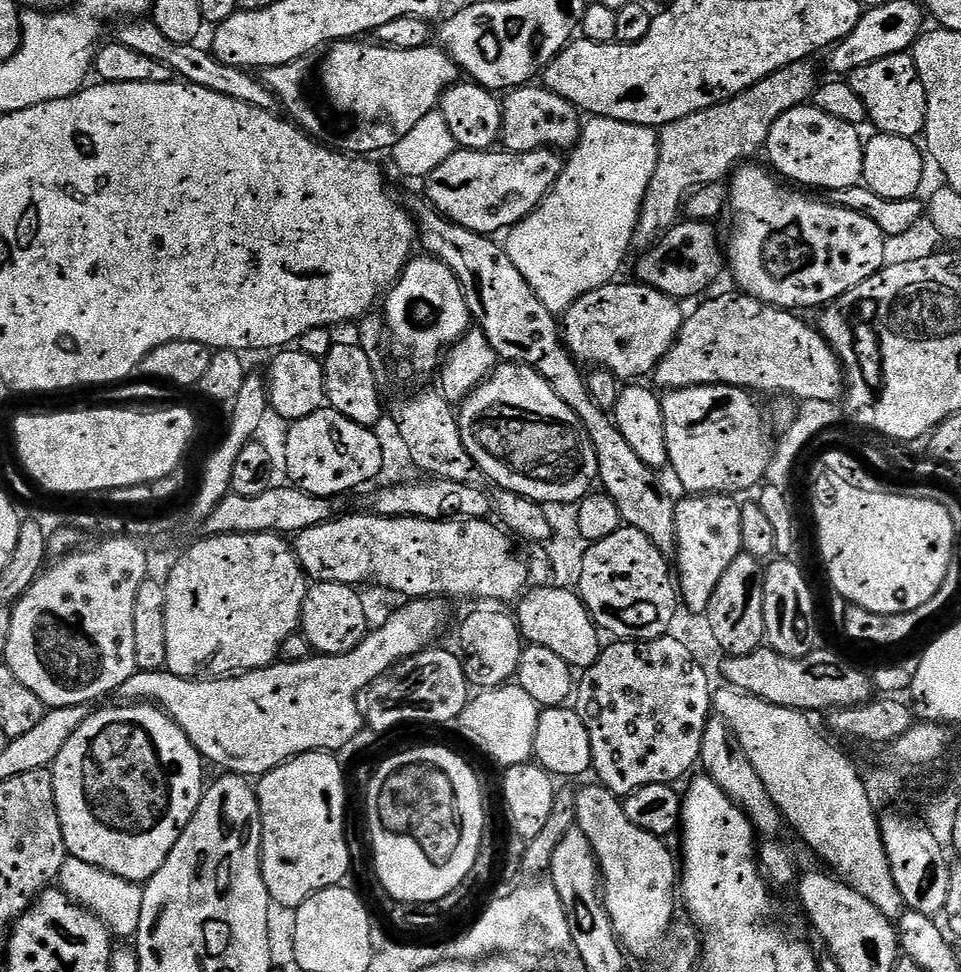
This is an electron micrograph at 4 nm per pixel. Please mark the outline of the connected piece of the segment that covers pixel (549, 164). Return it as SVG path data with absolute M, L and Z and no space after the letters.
M460 148L454 154L450 154L450 158L446 158L446 162L438 166L438 170L434 170L427 176L426 199L436 211L441 212L448 220L453 220L458 226L466 230L474 230L483 236L495 237L496 232L507 233L508 229L522 222L547 198L549 190L558 182L565 163L565 157L559 151L550 148L539 148L533 152L507 150L483 152Z

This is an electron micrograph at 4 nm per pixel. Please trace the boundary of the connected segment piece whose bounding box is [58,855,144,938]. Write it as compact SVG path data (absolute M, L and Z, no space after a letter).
M68 855L62 862L58 887L74 903L81 904L87 912L93 912L104 923L113 937L135 937L138 922L142 919L144 889L141 885L130 882L126 878L118 878L98 866L90 866L90 862L82 862L82 858Z

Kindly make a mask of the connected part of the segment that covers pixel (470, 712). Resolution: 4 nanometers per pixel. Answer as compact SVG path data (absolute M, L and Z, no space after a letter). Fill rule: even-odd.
M509 682L498 688L480 690L469 699L458 724L464 727L464 736L480 748L500 766L527 764L534 756L534 730L538 730L540 705L522 690L519 683ZM477 694L477 696L476 696Z

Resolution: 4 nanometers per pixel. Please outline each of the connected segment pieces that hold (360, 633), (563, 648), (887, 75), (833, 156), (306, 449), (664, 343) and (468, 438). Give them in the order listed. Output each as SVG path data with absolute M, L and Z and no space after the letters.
M316 582L309 587L300 615L299 631L312 646L313 653L322 656L350 654L364 641L370 631L368 608L357 589L342 582Z
M553 586L534 588L525 591L518 604L520 609L514 612L523 639L528 644L554 650L554 654L558 654L558 658L562 658L562 662L569 664L573 670L585 670L594 666L602 649L602 633L592 621L592 615L580 599L579 591Z
M908 52L870 62L870 66L862 66L851 72L846 81L865 104L870 124L876 127L873 129L877 133L909 138L919 137L923 133L924 124L928 120L926 86L922 86L916 59Z
M815 106L786 110L786 114L782 114L778 122L774 122L768 135L767 163L785 181L793 180L788 182L808 190L828 188L827 191L833 193L840 192L843 188L854 188L864 179L865 141L862 136L860 140L858 133L860 132L856 126L832 117Z
M327 406L319 408L314 414L295 421L291 425L288 437L284 440L284 456L282 452L282 464L288 467L288 476L295 487L300 488L306 494L315 496L327 496L337 498L343 492L352 492L363 484L368 484L384 468L384 448L380 445L377 434L371 428L358 426L358 422L350 422L342 414Z
M613 282L602 286L598 290L590 290L568 312L562 316L562 335L564 343L568 345L569 352L576 357L581 365L595 365L597 369L614 373L621 382L632 382L635 376L644 376L655 373L660 359L672 349L672 344L680 336L680 328L684 325L686 312L672 297L651 288L648 284L631 282L620 284Z
M497 363L491 376L459 405L458 415L462 442L466 450L470 450L470 458L474 458L487 479L489 476L497 484L497 489L535 500L541 506L575 506L593 491L600 474L594 442L590 442L590 434L586 426L582 426L578 414L574 414L574 410L570 410L570 406L566 406L558 394L554 394L550 382L546 382L538 370L525 364Z

